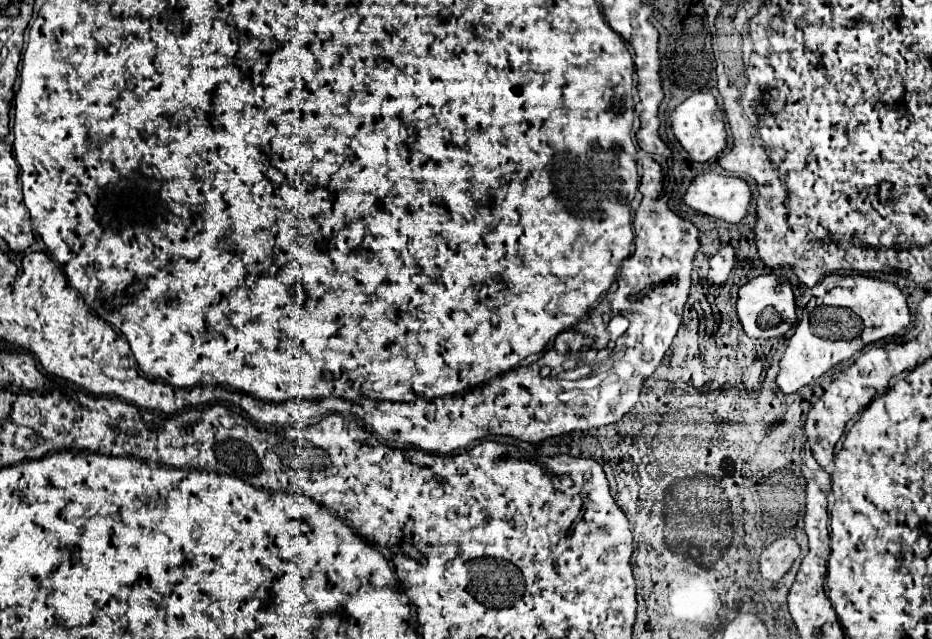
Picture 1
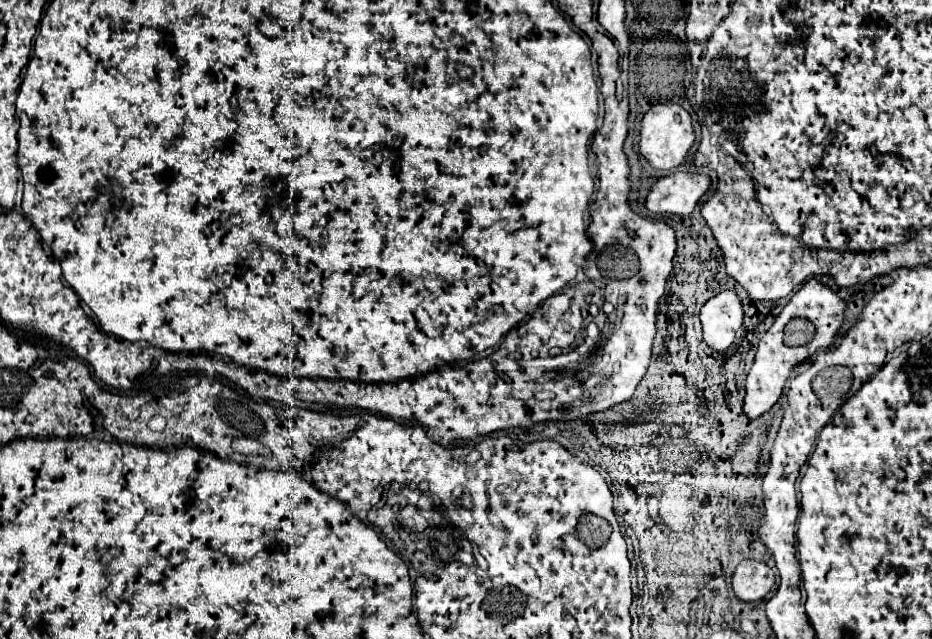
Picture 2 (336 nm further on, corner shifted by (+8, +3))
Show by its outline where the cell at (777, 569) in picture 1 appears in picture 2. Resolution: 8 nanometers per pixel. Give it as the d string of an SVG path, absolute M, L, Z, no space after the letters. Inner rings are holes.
M745 559L737 565L731 583L733 583L735 595L741 601L759 601L771 591L775 583L775 575L767 567L767 563Z

